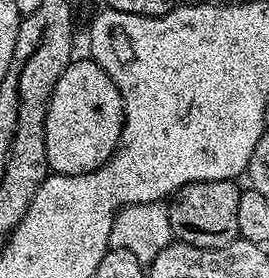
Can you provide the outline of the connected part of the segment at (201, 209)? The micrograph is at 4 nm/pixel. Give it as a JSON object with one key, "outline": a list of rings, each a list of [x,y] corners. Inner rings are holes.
{"outline":[[[192,180],[178,192],[173,193],[168,201],[171,230],[180,243],[199,246],[200,248],[222,248],[239,237],[239,198],[242,189],[237,188],[238,181],[231,180]]]}

